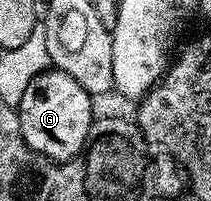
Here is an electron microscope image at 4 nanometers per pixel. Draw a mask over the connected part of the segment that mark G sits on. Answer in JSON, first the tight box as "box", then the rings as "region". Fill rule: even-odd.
{"box":[16,68,96,162],"region":[[[57,68],[43,70],[30,81],[28,88],[24,88],[24,96],[20,96],[16,104],[22,139],[27,142],[28,148],[43,154],[52,161],[66,162],[70,158],[79,157],[90,138],[90,128],[96,121],[94,106],[90,102],[93,102],[92,96],[80,84],[76,84],[74,75]]]}

